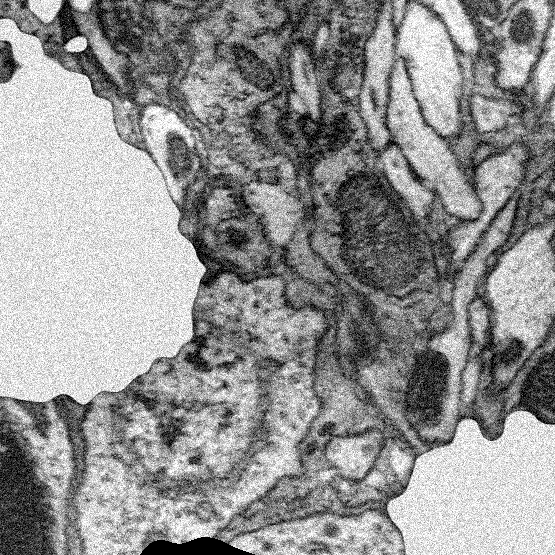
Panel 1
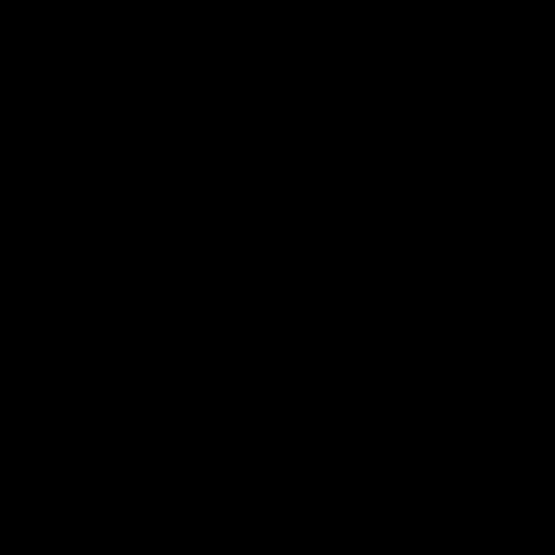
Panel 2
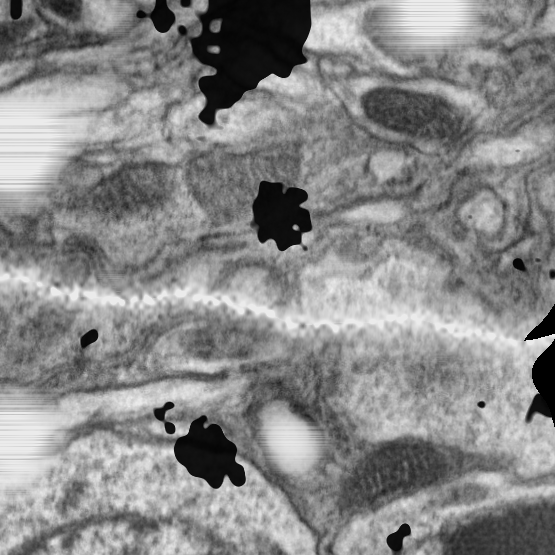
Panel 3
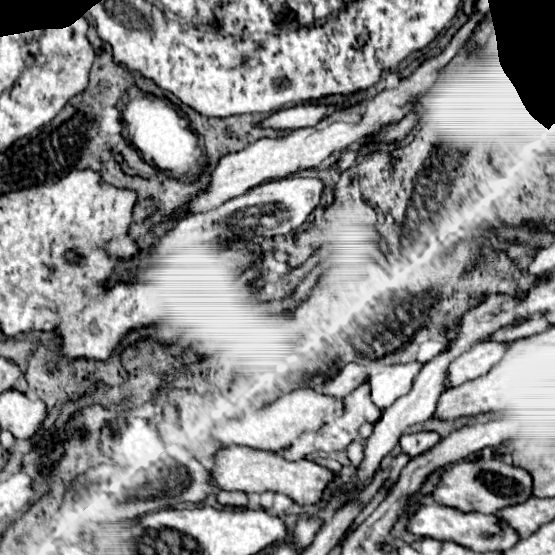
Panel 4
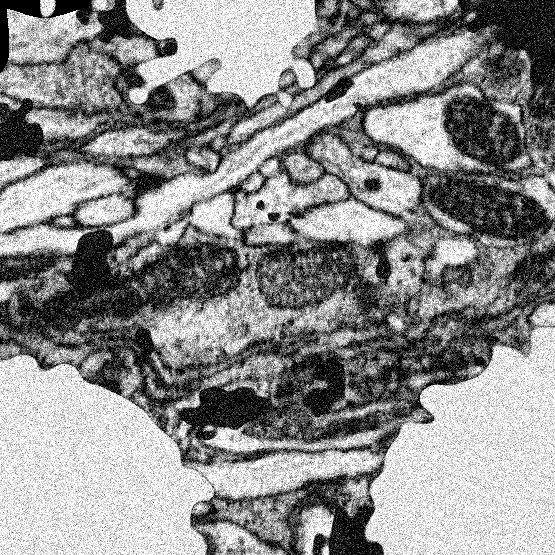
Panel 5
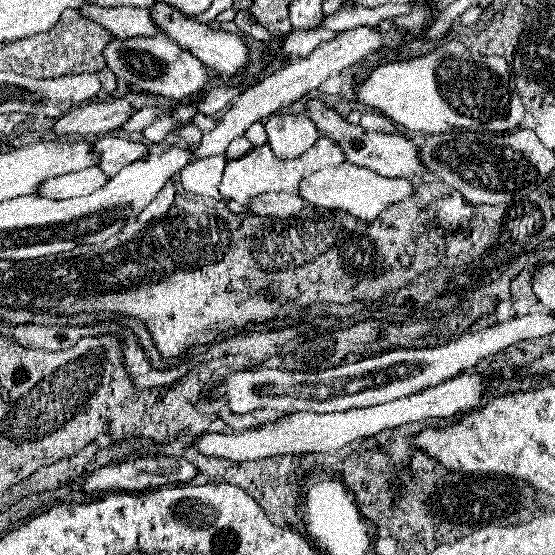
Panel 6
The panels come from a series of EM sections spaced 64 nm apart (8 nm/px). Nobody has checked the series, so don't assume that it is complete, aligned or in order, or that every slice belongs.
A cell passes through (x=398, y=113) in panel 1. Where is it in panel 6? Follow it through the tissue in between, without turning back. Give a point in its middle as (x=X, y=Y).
(x=84, y=183)

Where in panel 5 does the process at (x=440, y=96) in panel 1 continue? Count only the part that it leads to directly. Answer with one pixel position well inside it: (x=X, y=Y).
(x=55, y=191)

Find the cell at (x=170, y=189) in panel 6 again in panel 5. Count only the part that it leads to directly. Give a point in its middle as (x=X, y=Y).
(x=171, y=236)

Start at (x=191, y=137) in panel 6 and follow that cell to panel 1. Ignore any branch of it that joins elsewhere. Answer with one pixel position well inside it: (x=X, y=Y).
(x=489, y=115)

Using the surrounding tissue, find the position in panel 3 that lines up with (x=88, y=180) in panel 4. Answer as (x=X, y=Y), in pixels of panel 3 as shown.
(x=379, y=429)

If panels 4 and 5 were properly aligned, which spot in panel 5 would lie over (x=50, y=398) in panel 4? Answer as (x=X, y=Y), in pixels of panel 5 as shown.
(x=514, y=322)

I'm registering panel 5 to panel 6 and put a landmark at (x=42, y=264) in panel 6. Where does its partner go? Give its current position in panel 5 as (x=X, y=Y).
(x=52, y=291)

